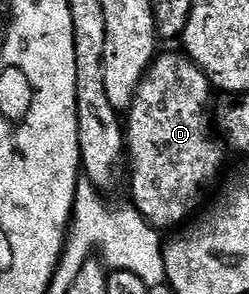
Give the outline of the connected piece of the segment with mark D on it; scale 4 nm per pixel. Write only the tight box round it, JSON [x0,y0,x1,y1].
[126,51,225,230]

